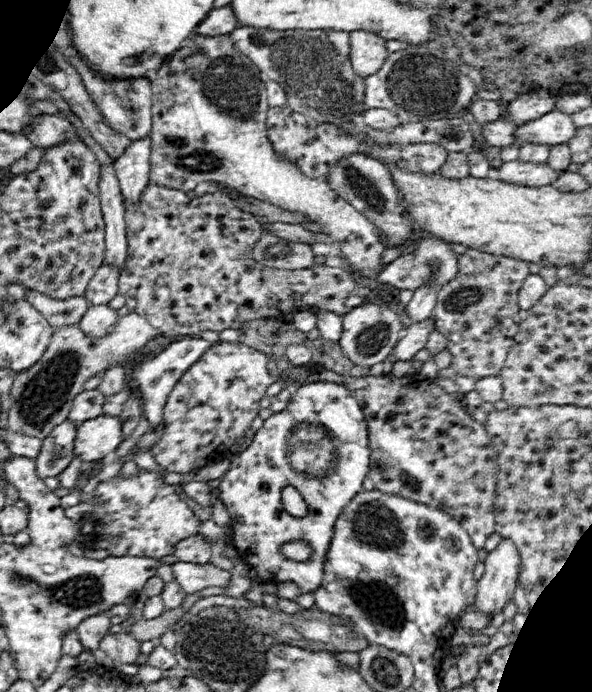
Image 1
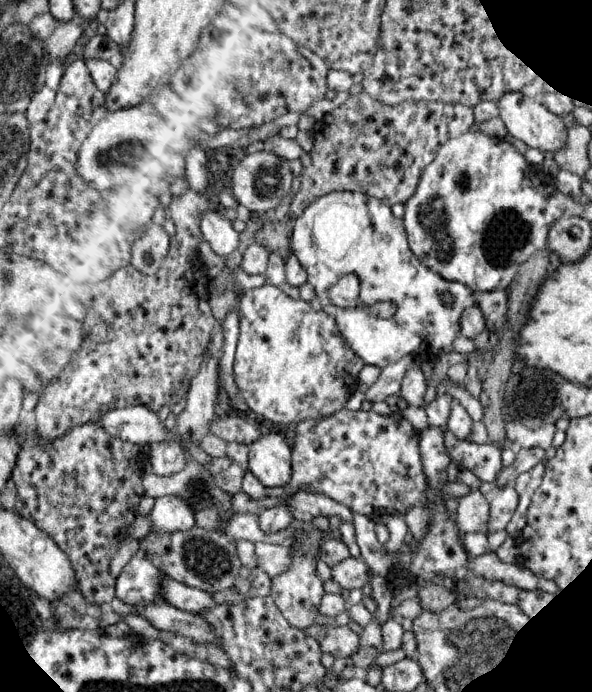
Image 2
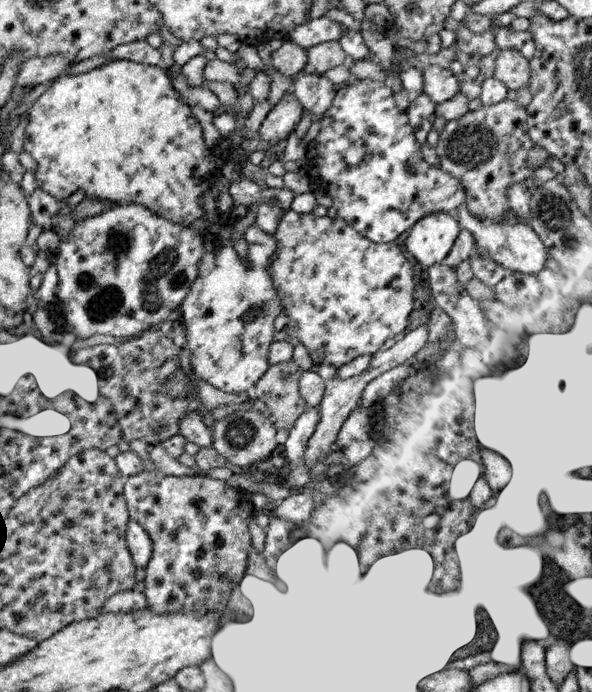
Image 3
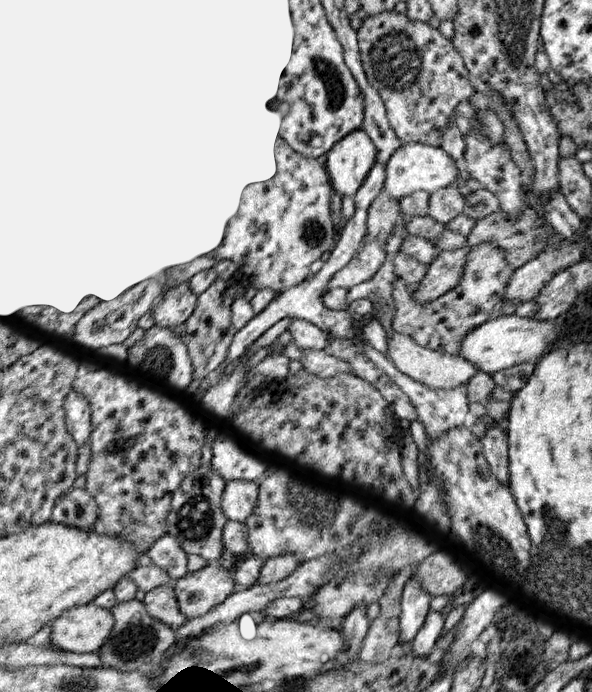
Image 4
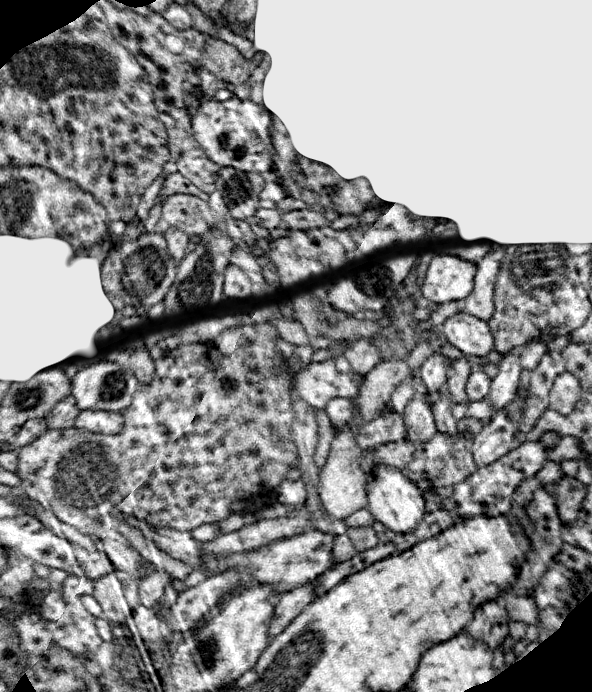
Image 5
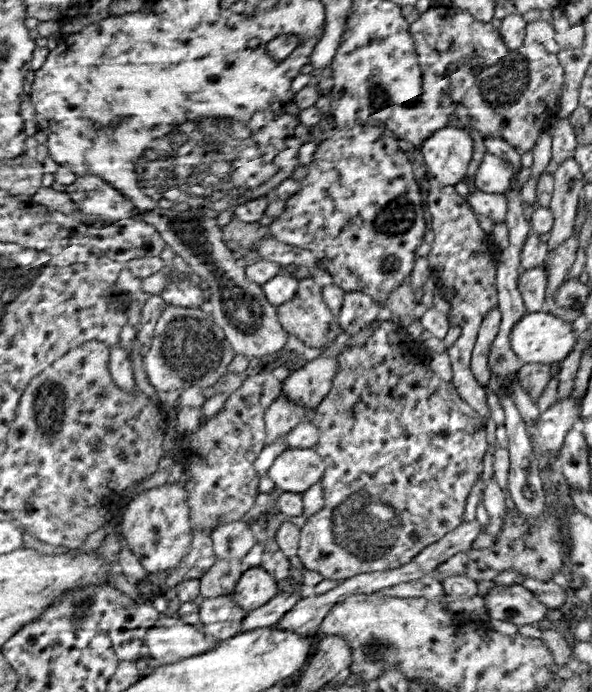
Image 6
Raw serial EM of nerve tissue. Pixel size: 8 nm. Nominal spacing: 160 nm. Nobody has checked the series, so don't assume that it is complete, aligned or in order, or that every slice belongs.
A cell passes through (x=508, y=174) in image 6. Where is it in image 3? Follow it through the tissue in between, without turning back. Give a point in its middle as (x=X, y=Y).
(x=518, y=248)

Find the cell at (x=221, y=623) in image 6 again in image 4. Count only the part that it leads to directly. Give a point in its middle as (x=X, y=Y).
(x=160, y=601)

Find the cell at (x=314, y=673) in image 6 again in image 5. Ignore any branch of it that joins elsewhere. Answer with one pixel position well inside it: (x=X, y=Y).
(x=22, y=533)

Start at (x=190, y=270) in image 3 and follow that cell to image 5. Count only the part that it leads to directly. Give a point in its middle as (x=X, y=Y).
(x=234, y=133)

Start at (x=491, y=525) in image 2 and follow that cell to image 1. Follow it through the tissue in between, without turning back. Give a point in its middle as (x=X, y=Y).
(x=123, y=648)

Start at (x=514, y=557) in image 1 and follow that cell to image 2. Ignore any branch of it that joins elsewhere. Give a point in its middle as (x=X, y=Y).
(x=529, y=120)

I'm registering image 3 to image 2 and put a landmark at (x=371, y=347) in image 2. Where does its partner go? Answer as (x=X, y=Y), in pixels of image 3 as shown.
(x=282, y=245)

